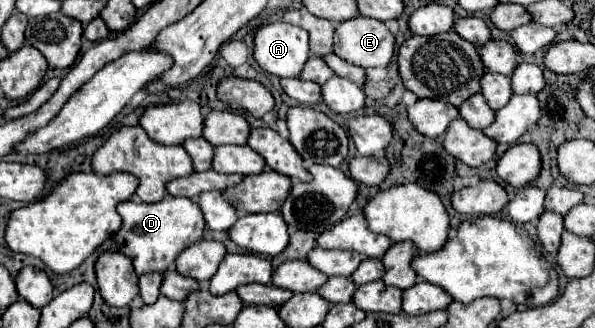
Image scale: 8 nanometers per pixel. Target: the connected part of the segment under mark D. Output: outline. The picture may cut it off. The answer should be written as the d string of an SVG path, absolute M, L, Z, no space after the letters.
M166 195L160 203L138 203L126 201L118 205L118 213L124 221L124 227L114 235L114 243L120 253L128 255L134 263L138 275L156 271L164 273L170 263L192 243L202 239L202 231L206 229L204 215L200 207L186 197Z

